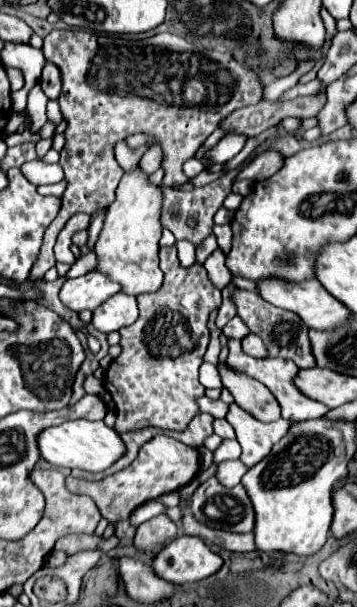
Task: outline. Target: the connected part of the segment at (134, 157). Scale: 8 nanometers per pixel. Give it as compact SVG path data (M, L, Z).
M121 141L115 145L114 154L118 164L124 171L133 171L147 149L146 146L130 148L125 141Z

